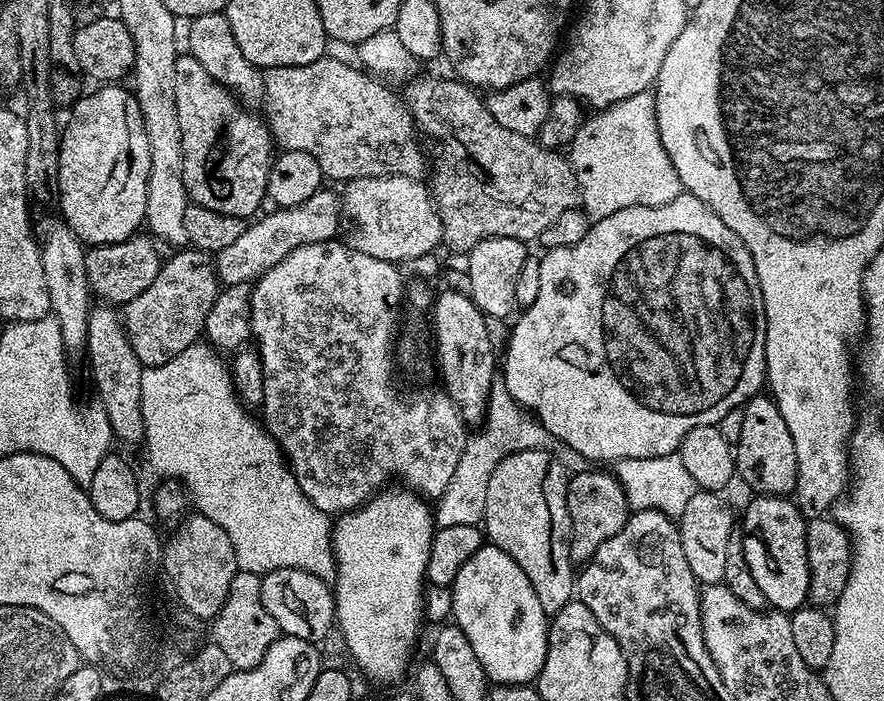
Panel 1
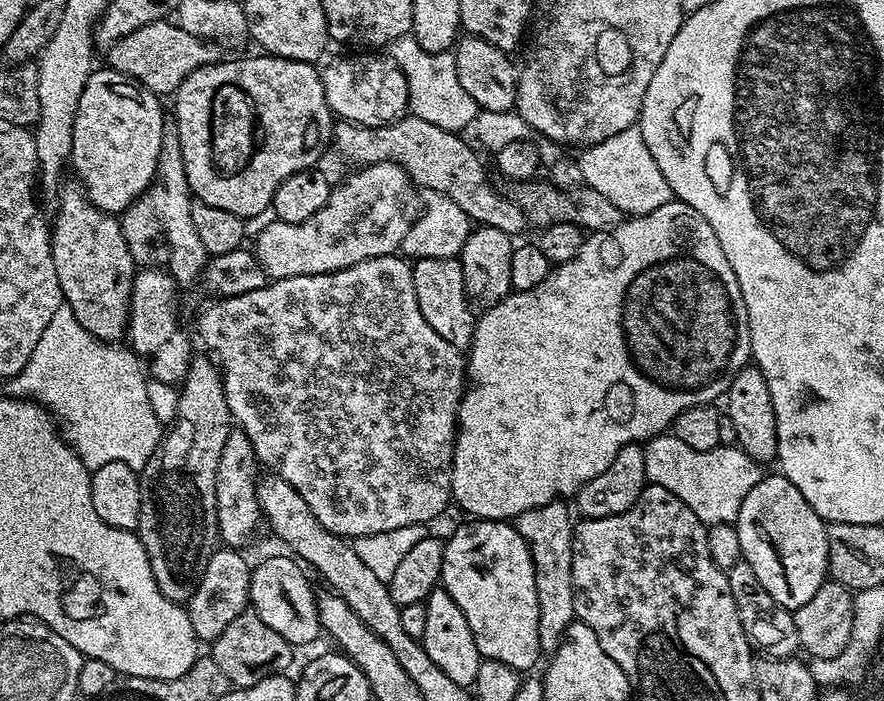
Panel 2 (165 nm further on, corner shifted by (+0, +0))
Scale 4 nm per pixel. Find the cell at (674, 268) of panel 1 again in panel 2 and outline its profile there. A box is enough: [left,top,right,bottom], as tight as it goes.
[452,198,752,522]

